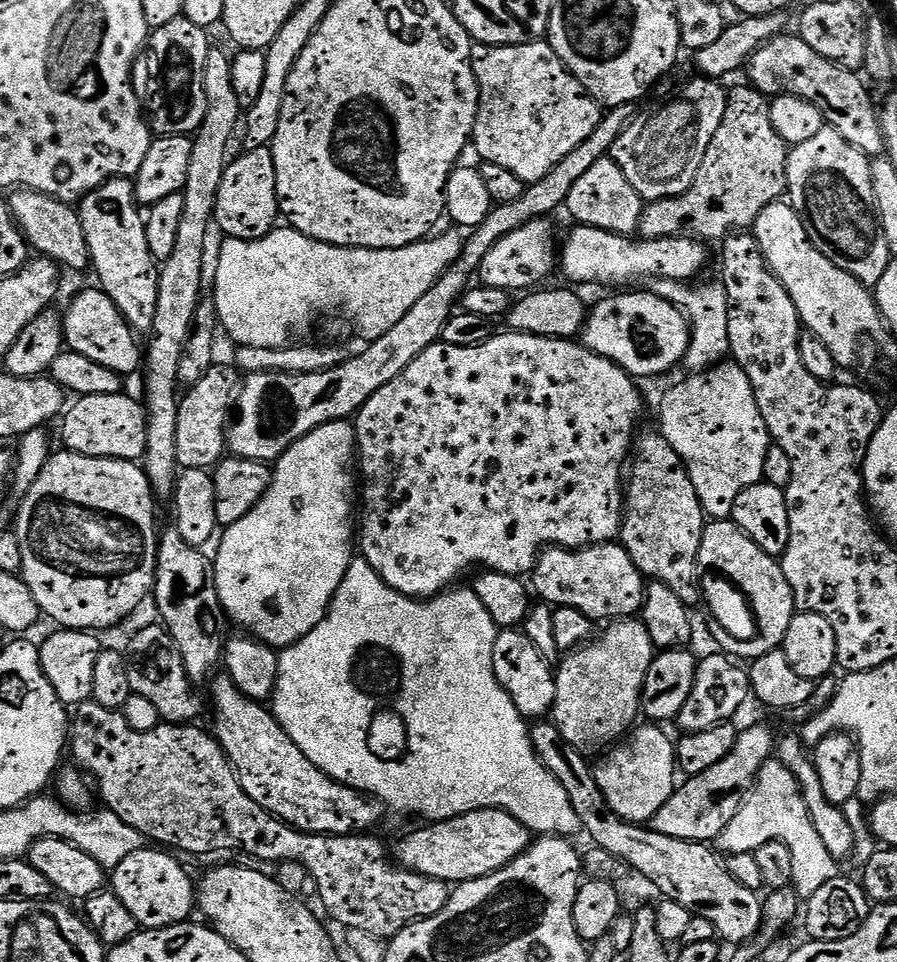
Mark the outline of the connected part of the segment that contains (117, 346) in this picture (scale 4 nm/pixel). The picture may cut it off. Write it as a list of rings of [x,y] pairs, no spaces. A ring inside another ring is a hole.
[[[93,286],[76,296],[76,301],[63,313],[64,339],[71,351],[98,362],[121,374],[139,373],[142,368],[142,348],[136,345],[137,333],[126,322],[126,318],[114,306],[114,302],[99,287]]]

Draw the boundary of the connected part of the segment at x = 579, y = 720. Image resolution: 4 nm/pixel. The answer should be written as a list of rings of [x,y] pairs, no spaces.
[[[643,619],[618,620],[605,628],[608,629],[601,636],[599,633],[591,642],[565,655],[555,669],[554,708],[550,716],[562,736],[583,754],[611,749],[637,723],[646,670],[650,670],[654,655]]]

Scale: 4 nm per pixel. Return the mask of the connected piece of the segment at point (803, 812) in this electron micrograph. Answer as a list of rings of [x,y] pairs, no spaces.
[[[779,758],[767,760],[763,764],[755,787],[749,792],[733,821],[717,837],[716,846],[721,853],[729,856],[734,853],[756,852],[769,839],[781,841],[789,847],[790,854],[793,855],[792,887],[801,901],[806,902],[823,883],[830,882],[831,878],[840,874],[839,861],[823,845],[802,798],[797,779]]]

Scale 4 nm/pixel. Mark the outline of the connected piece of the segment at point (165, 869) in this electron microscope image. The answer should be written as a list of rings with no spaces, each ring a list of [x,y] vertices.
[[[145,846],[130,854],[130,858],[118,862],[118,866],[110,872],[111,891],[115,892],[118,898],[122,898],[122,906],[126,906],[130,914],[134,914],[134,918],[144,930],[185,923],[191,917],[188,915],[192,908],[194,912],[198,904],[194,880],[192,884],[187,870],[168,852],[171,851]]]

